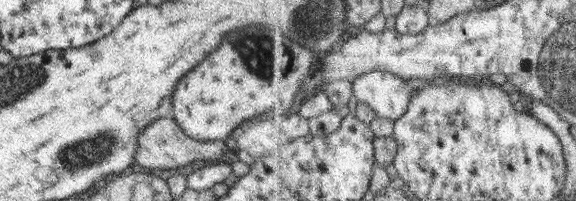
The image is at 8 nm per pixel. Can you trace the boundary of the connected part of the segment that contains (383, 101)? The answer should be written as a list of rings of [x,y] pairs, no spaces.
[[[386,71],[364,73],[351,84],[359,103],[367,103],[371,109],[383,113],[393,121],[407,113],[415,91],[407,87],[406,79],[398,73]]]

